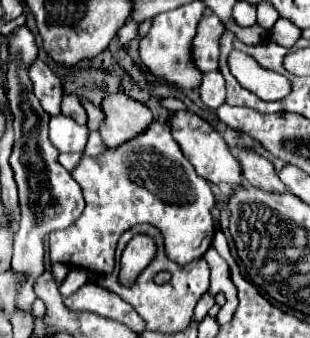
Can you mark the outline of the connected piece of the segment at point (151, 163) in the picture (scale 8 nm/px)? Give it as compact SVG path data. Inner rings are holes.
M151 123L151 125L149 125L141 135L135 135L133 139L125 141L123 145L113 147L113 149L105 149L105 151L103 151L101 155L97 155L97 157L83 157L83 159L79 161L79 165L71 171L71 175L73 175L73 179L81 185L81 189L83 189L85 209L83 209L83 215L81 215L81 217L79 217L71 227L61 229L61 231L51 231L51 233L49 233L49 257L51 257L51 261L59 261L59 263L63 263L63 265L69 265L69 263L71 263L73 267L85 269L85 271L95 273L95 275L111 273L111 271L113 271L113 265L115 265L115 247L117 247L119 237L121 237L125 231L129 231L133 225L139 225L139 223L149 223L149 225L153 225L153 227L157 227L157 229L161 231L163 241L165 241L165 255L167 255L171 261L179 263L179 265L191 263L193 259L201 259L201 257L205 255L205 251L211 247L211 241L213 241L213 233L215 233L215 229L213 229L213 219L211 219L209 209L215 205L215 197L213 197L213 193L211 193L207 181L195 173L193 165L183 157L179 145L171 139L169 125L167 125L167 123Z

